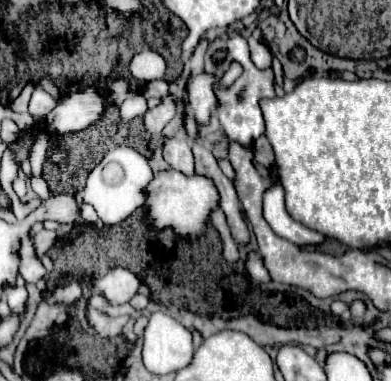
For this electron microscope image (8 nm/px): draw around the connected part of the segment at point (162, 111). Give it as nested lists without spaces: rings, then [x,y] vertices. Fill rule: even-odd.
[[[171,96],[163,98],[159,106],[145,112],[145,128],[147,128],[147,132],[149,134],[161,134],[165,124],[169,120],[173,120],[175,114],[177,114],[177,110],[175,110],[175,104],[173,104]]]

